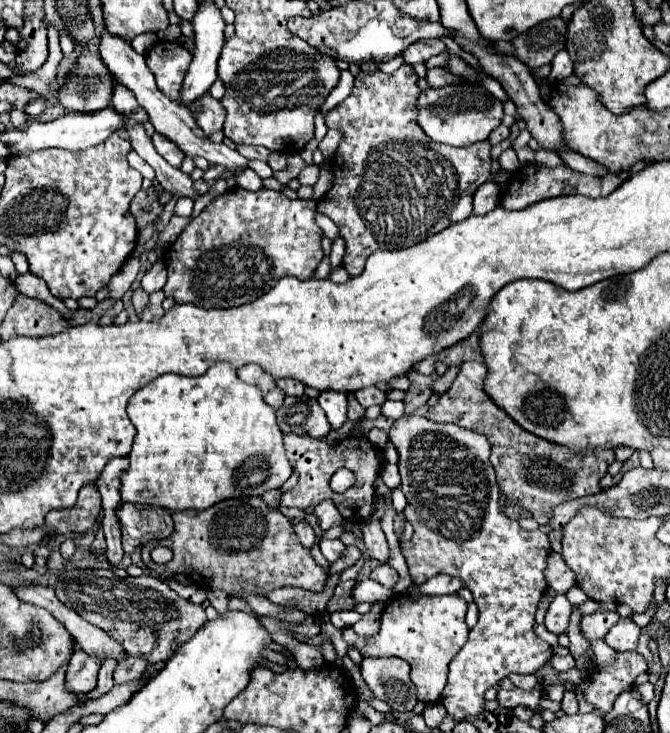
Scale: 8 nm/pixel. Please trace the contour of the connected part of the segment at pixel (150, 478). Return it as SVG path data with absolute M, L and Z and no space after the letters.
M225 361L213 363L209 367L209 371L205 375L199 377L183 377L183 375L175 375L175 373L167 373L161 375L157 379L153 379L149 385L145 385L143 389L139 389L129 405L127 405L127 413L131 423L137 429L135 435L135 443L133 449L129 453L129 469L121 475L121 499L129 501L129 503L143 503L143 505L161 505L165 509L207 509L211 505L215 505L217 501L223 499L231 499L231 497L251 497L251 495L263 495L269 489L281 487L293 473L293 465L287 459L287 451L283 447L283 433L277 425L277 415L275 409L269 407L261 395L261 391L257 391L257 387L247 385L239 379L237 369Z

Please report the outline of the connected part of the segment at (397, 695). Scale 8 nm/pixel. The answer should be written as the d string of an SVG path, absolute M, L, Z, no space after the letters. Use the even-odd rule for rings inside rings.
M363 659L361 675L371 693L389 703L391 711L407 713L417 703L417 691L409 679L409 663L403 659Z

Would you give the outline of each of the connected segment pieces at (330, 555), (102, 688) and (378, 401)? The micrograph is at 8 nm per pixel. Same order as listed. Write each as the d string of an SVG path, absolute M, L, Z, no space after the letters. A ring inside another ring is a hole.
M323 537L323 539L319 541L319 549L321 549L323 557L325 557L329 563L335 563L335 561L341 557L345 545L341 543L341 539L325 539L325 537Z
M109 657L109 659L103 661L103 665L99 669L99 683L93 689L93 693L89 693L89 699L97 699L97 697L101 697L103 693L107 693L113 687L113 671L115 671L115 665L117 665L117 659L115 657Z
M365 387L365 389L359 389L355 391L355 397L359 399L359 403L367 409L371 405L383 405L387 401L387 393L377 389L377 387Z

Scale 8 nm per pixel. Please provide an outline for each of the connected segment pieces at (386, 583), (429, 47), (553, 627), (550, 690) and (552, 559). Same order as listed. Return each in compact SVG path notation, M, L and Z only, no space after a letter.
M383 563L383 565L379 565L379 567L375 567L371 571L371 579L379 581L387 589L393 589L395 583L397 583L397 579L399 579L399 575L397 575L397 571L393 567L389 567L387 563Z
M425 39L425 41L413 43L413 47L407 47L403 59L409 65L413 65L413 63L425 63L429 57L439 55L443 51L445 51L445 43L441 39Z
M557 595L549 609L547 609L547 615L545 615L545 627L559 635L559 633L565 633L567 631L567 625L569 625L569 617L571 617L571 611L573 611L573 605L569 603L569 599L565 595Z
M561 683L549 685L544 688L543 698L545 698L546 696L547 699L561 702L564 692L565 692L564 686Z
M551 553L549 555L549 567L545 571L547 583L551 589L555 589L557 593L567 593L573 585L575 585L575 575L573 569L569 569L563 561L563 557L559 553Z

